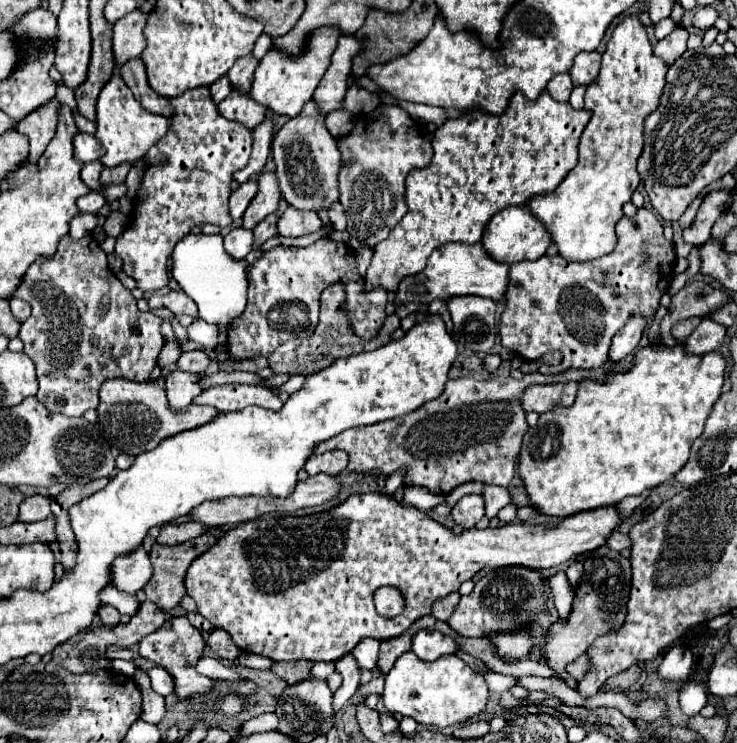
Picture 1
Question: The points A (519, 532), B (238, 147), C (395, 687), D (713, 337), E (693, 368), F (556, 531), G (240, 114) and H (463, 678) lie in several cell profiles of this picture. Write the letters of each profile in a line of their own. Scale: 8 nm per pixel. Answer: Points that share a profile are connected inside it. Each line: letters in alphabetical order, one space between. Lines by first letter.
A F
B
C H
D
E
G

